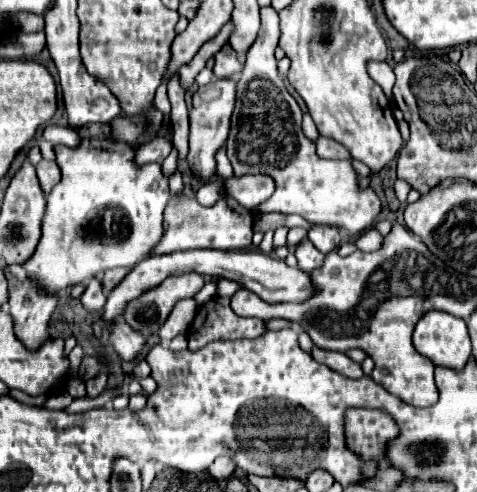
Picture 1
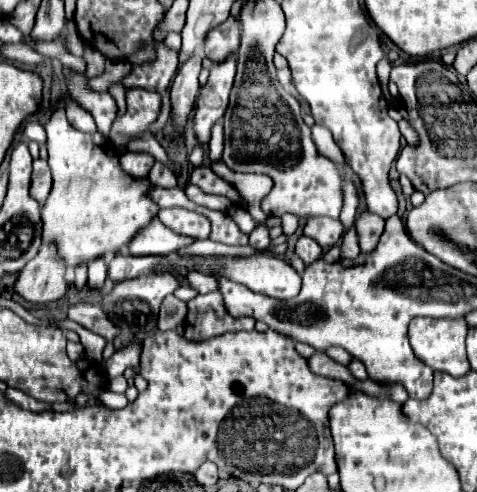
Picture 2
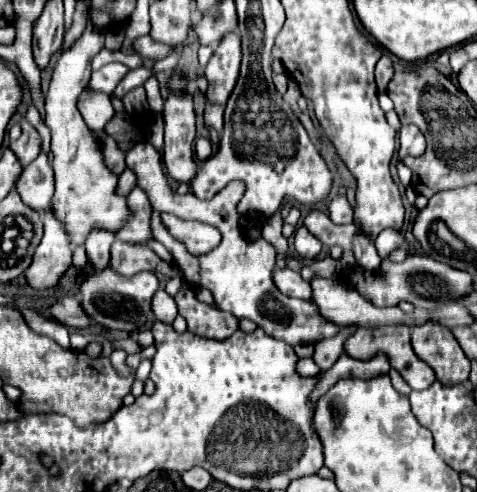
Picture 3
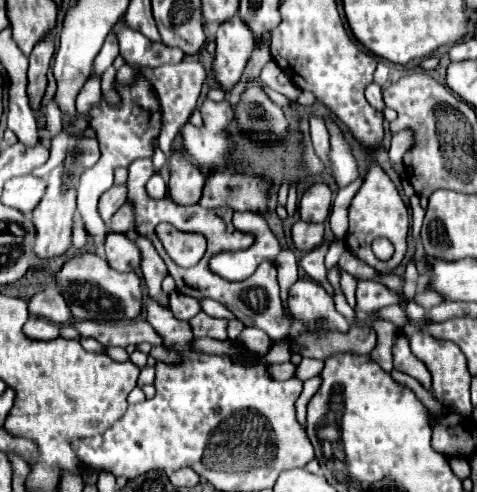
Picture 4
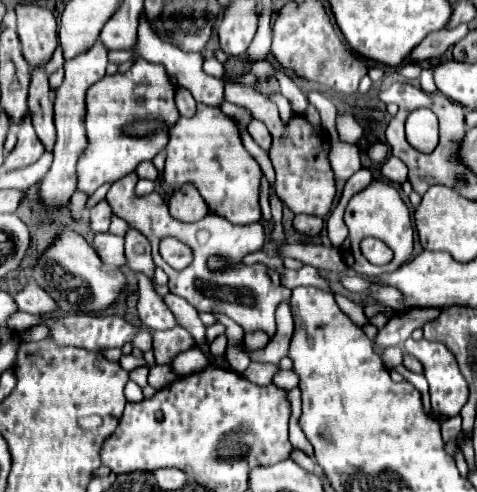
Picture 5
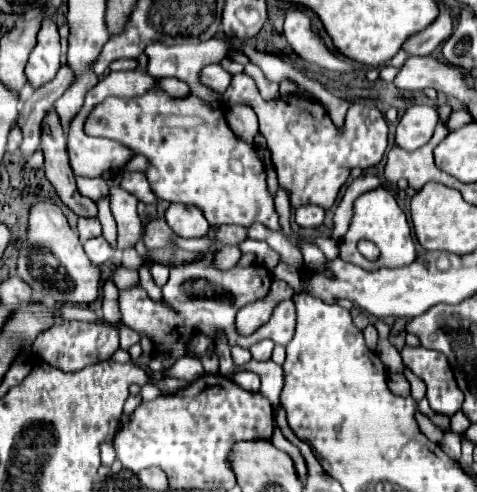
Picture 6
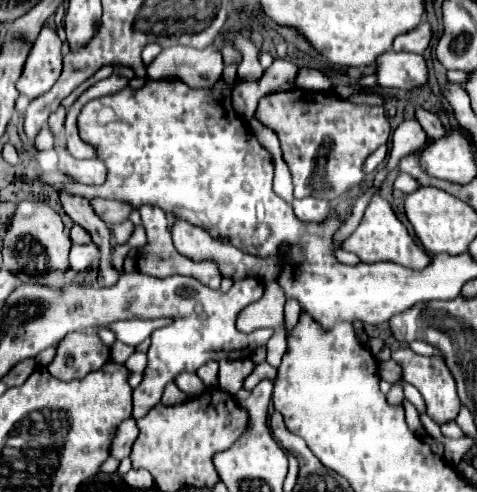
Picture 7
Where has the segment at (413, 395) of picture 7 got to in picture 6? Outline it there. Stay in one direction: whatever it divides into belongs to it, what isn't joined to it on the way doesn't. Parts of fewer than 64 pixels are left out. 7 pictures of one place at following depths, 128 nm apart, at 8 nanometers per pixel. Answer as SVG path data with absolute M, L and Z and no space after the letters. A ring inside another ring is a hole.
M446 428L442 430L442 442L440 442L440 448L452 458L452 460L458 460L460 458L460 434L454 432L452 428Z

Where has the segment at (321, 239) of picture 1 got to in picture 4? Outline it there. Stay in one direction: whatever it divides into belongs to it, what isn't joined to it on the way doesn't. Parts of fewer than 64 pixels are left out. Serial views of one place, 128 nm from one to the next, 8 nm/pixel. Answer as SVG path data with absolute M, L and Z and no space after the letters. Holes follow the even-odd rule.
M312 182L298 204L298 214L306 222L324 222L330 214L332 192L324 182ZM323 243L318 248L304 254L300 260L300 268L313 280L323 286L329 295L334 295L334 289L327 280L327 269L325 268L325 255L328 251L329 243Z

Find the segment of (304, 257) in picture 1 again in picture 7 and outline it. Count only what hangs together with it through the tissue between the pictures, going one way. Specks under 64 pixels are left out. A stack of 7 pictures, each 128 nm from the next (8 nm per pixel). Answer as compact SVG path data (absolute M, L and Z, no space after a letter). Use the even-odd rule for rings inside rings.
M316 198L292 200L292 208L296 218L302 222L324 222L330 212L330 204L326 200L316 200Z

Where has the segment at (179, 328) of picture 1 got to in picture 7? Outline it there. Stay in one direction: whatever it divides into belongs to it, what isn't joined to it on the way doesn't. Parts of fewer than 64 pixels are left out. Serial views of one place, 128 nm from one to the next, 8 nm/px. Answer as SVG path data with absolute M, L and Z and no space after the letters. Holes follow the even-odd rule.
M90 198L90 200L92 200L92 210L108 224L122 222L132 212L128 204L118 202L118 200L106 200L106 198Z

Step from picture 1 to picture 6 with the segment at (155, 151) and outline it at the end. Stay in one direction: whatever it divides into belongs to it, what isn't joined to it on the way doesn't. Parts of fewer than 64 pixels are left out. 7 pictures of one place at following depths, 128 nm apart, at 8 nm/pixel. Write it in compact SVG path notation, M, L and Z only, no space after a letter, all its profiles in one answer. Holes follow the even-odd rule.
M78 218L78 236L82 242L88 238L96 238L100 234L102 234L102 228L98 218Z

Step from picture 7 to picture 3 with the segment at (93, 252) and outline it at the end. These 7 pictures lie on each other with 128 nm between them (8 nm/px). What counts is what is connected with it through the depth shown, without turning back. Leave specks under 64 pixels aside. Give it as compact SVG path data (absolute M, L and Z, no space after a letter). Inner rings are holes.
M116 240L110 248L110 268L122 276L132 276L142 270L156 270L164 276L174 276L176 266L160 260L148 246L126 244Z

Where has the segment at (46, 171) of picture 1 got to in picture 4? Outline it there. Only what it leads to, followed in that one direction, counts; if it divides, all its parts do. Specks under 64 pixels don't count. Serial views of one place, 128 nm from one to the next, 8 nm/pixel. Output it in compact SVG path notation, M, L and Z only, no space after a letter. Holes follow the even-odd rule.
M54 98L47 104L46 107L46 132L50 138L53 138L62 131L62 117ZM20 176L6 182L2 192L2 204L8 204L10 208L16 208L20 212L32 212L36 204L44 196L46 182L34 176Z

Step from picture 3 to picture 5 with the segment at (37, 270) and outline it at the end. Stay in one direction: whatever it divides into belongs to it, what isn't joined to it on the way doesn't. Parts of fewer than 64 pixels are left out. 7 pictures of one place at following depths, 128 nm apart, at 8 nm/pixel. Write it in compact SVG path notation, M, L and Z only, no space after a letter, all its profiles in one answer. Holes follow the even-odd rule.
M96 40L96 44L92 44L92 48L88 48L88 52L80 52L80 56L74 56L72 60L64 62L64 82L56 92L56 100L54 100L54 124L56 124L56 146L54 146L54 162L50 172L46 174L46 178L40 184L40 196L42 196L42 208L48 212L48 216L54 216L54 212L60 206L66 206L74 188L76 188L76 160L78 154L86 148L86 132L84 132L84 96L86 90L96 84L98 80L102 80L102 76L106 74L108 66L108 48Z

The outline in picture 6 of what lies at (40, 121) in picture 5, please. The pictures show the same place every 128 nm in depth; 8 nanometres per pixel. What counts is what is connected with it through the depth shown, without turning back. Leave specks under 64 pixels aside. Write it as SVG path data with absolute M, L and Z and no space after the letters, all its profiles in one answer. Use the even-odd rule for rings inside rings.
M54 110L48 112L42 124L42 144L40 144L46 162L46 178L54 186L58 198L76 214L76 216L98 216L96 204L82 196L76 188L74 182L74 172L68 162L68 152L66 152L66 134L64 126L60 124L60 116L56 116Z

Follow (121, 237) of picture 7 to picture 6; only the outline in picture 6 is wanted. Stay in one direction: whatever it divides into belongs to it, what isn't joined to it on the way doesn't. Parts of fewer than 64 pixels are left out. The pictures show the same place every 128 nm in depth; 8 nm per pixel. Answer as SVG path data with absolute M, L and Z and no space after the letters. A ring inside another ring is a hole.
M124 248L124 250L122 250L122 264L124 264L126 268L138 270L138 268L142 266L142 258L138 256L138 252L136 252L134 248Z

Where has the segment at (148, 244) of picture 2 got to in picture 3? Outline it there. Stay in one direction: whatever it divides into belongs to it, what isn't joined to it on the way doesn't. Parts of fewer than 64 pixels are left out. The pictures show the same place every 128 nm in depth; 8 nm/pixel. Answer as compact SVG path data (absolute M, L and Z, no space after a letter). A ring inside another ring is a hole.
M134 188L128 194L128 208L132 208L132 220L128 220L128 224L124 224L124 228L120 228L120 232L116 232L116 238L130 242L130 244L132 242L146 244L152 238L152 234L150 234L150 202L140 188ZM164 214L162 220L164 220L164 226L168 228L168 232L176 240L180 240L192 256L204 256L214 246L220 244L220 232L208 224L192 220L184 221L172 214Z

